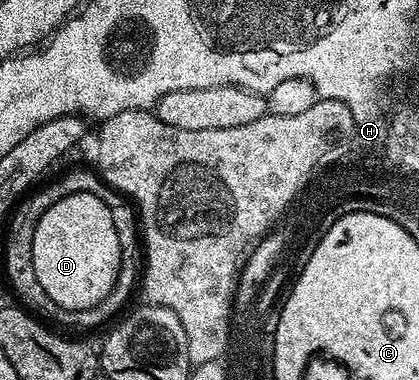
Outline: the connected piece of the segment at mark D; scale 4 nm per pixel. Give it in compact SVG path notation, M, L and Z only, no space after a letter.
M91 193L60 196L39 217L33 230L31 253L35 277L39 277L39 285L43 285L55 305L68 311L99 305L111 293L121 268L119 233L115 233L108 202Z

